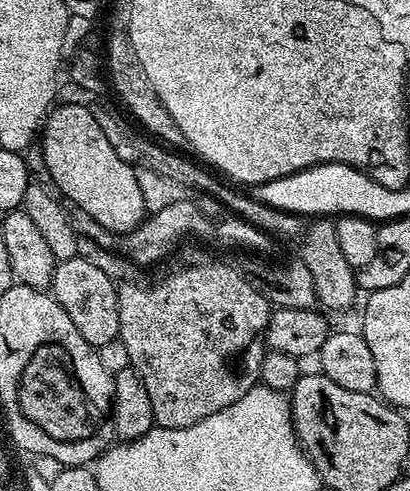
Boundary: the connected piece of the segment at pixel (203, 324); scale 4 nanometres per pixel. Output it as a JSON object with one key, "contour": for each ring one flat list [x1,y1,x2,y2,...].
{"contour":[[191,266,178,269,178,274,173,274,170,278,165,278,162,282,157,282,154,286,136,286,132,280,126,281,118,289,117,303,119,304,119,328,121,333,119,340,123,348,127,350,129,357,129,366,137,374,147,396,151,400,153,409,153,420,157,426,165,426,169,430,182,430,231,404,235,400,242,398,252,386,258,385,261,372,261,359,263,357,262,338,265,332,265,326,268,324,271,313,271,303,264,293,261,294,236,270,233,266]]}

